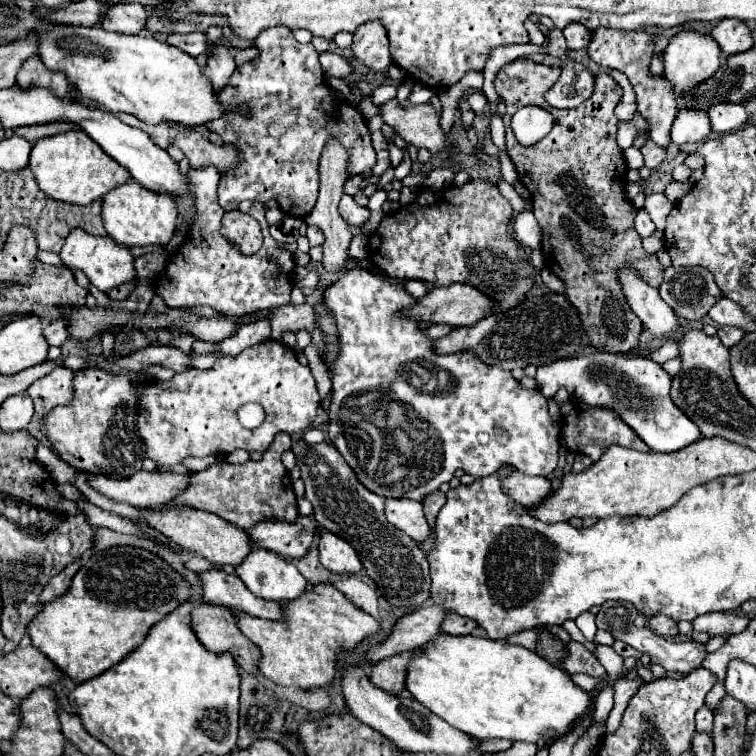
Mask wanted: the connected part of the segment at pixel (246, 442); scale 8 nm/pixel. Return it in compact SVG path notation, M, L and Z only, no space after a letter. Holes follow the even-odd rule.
M263 341L257 343L235 357L219 359L209 371L189 369L177 373L169 381L147 381L139 387L139 413L137 413L137 431L145 443L145 454L153 459L159 469L167 469L179 465L185 457L207 457L207 455L221 455L231 453L235 449L245 451L265 451L275 439L277 433L285 431L289 435L297 431L305 431L319 409L321 397L317 393L315 379L309 367L297 361L297 355L291 347L279 341ZM243 403L259 403L265 409L265 421L257 429L245 429L237 419L237 409Z

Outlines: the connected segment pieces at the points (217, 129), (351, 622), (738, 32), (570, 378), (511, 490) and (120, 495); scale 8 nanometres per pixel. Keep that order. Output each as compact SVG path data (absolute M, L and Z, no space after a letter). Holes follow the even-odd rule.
M271 27L259 33L255 39L255 47L259 47L259 57L237 67L235 73L231 75L231 81L227 87L219 93L223 105L227 105L231 111L207 125L209 131L217 133L223 137L223 141L235 145L239 151L239 163L227 173L221 175L219 181L219 205L225 211L237 209L237 205L245 199L265 203L269 199L275 199L285 215L291 217L307 217L311 209L317 203L317 193L319 193L319 157L325 141L329 137L335 137L343 143L343 147L351 153L349 155L349 165L355 165L355 175L359 175L365 169L373 169L375 165L375 149L371 145L371 131L365 125L363 115L343 99L335 97L335 91L327 85L323 85L321 75L323 69L319 65L319 53L311 43L303 45L299 43L291 29L287 27ZM249 103L251 107L251 117L243 117L237 113L237 105Z
M319 583L305 589L303 597L283 605L283 619L267 621L247 613L235 613L241 633L261 649L257 669L275 685L311 689L327 687L337 671L343 651L353 649L363 637L377 633L379 623L329 583Z
M721 19L709 31L709 35L717 41L717 45L721 47L721 51L725 51L725 55L743 53L743 51L747 51L747 49L753 47L751 33L745 27L745 23L739 21L739 19Z
M593 353L577 359L561 359L537 367L535 381L547 399L553 397L559 387L567 387L571 397L577 397L587 405L603 405L613 409L649 445L651 451L671 453L695 443L701 437L699 427L671 403L671 377L661 369L661 365L647 357Z
M499 467L497 473L501 477L503 493L523 507L533 507L551 493L551 481L547 477L529 477L509 467Z
M139 471L129 479L111 479L105 475L89 475L89 483L115 501L125 501L133 507L165 505L171 497L177 497L187 489L187 473L171 471Z

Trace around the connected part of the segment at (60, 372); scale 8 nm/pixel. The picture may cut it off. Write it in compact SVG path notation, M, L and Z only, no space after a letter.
M59 367L55 369L55 373L47 373L47 377L41 377L39 381L33 381L29 385L27 393L35 403L35 417L39 421L45 419L53 407L71 401L73 397L71 381L73 381L73 371Z

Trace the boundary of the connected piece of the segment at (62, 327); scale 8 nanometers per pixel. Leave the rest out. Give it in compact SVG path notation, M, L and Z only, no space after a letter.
M53 321L45 327L45 335L47 335L47 343L49 345L57 345L61 347L67 339L69 339L69 333L67 333L67 323L65 321Z

